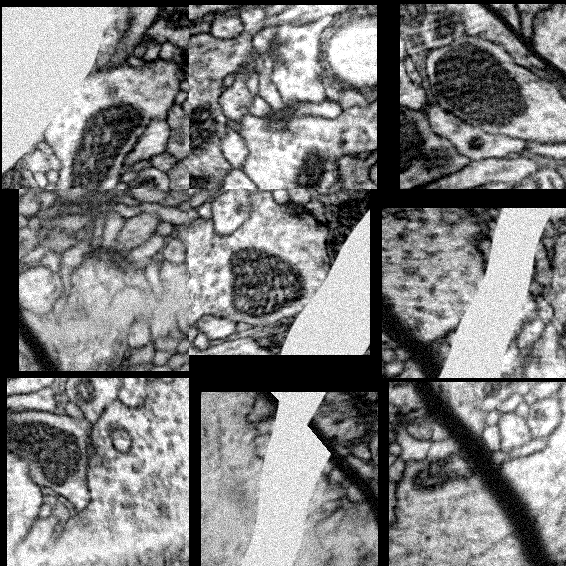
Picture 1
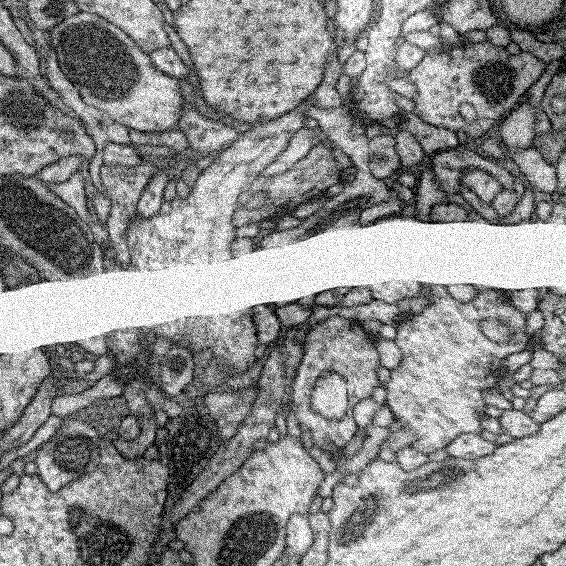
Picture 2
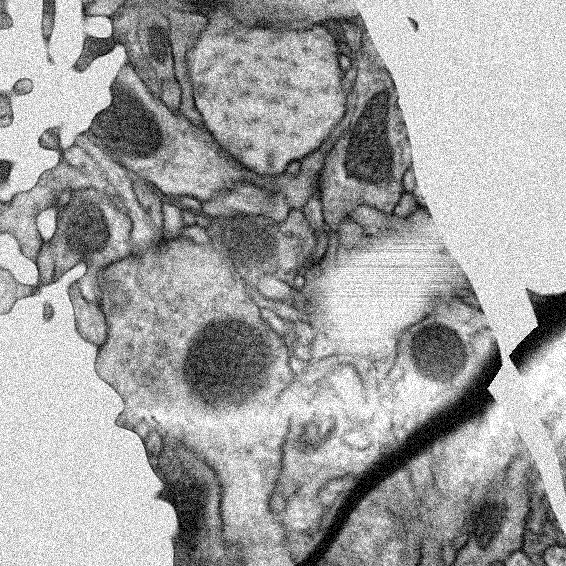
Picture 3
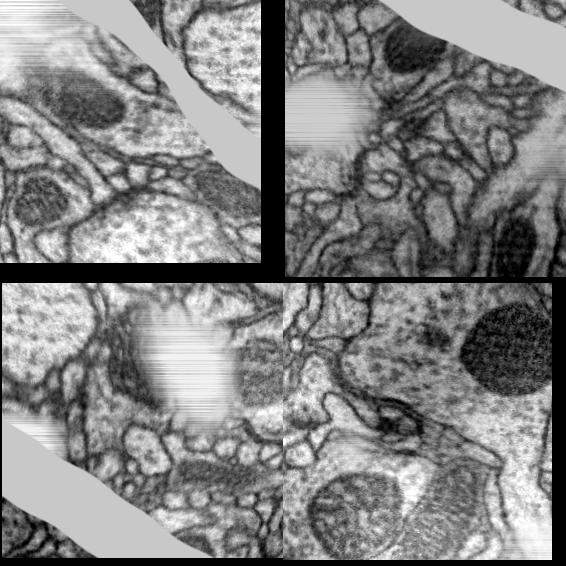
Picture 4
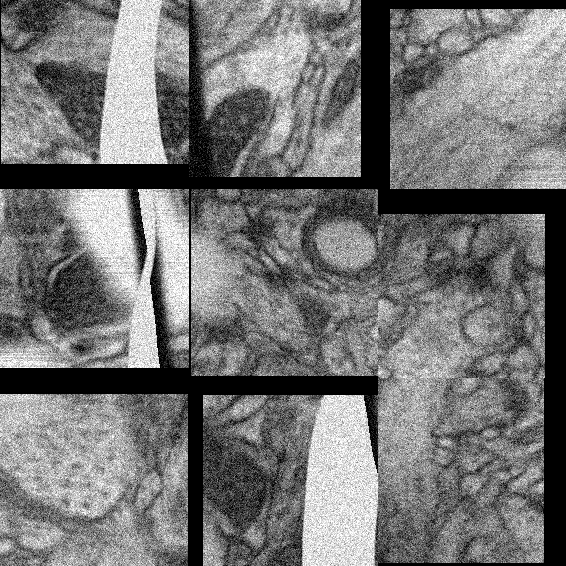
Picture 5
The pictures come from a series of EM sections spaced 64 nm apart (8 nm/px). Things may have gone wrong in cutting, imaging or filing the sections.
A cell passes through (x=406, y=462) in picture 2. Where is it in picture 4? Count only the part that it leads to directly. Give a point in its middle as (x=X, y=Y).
(x=380, y=190)

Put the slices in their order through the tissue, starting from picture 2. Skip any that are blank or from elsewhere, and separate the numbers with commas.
2, 5, 1, 3, 4

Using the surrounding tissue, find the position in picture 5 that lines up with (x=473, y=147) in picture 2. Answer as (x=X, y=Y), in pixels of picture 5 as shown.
(x=294, y=354)

